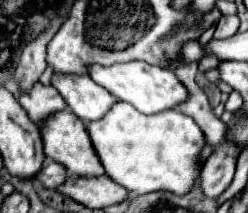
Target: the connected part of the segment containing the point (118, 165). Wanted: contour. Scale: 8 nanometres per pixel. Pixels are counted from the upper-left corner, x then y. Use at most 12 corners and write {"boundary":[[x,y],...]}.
{"boundary":[[115,103],[87,125],[129,193],[187,195],[205,135],[177,109]]}

